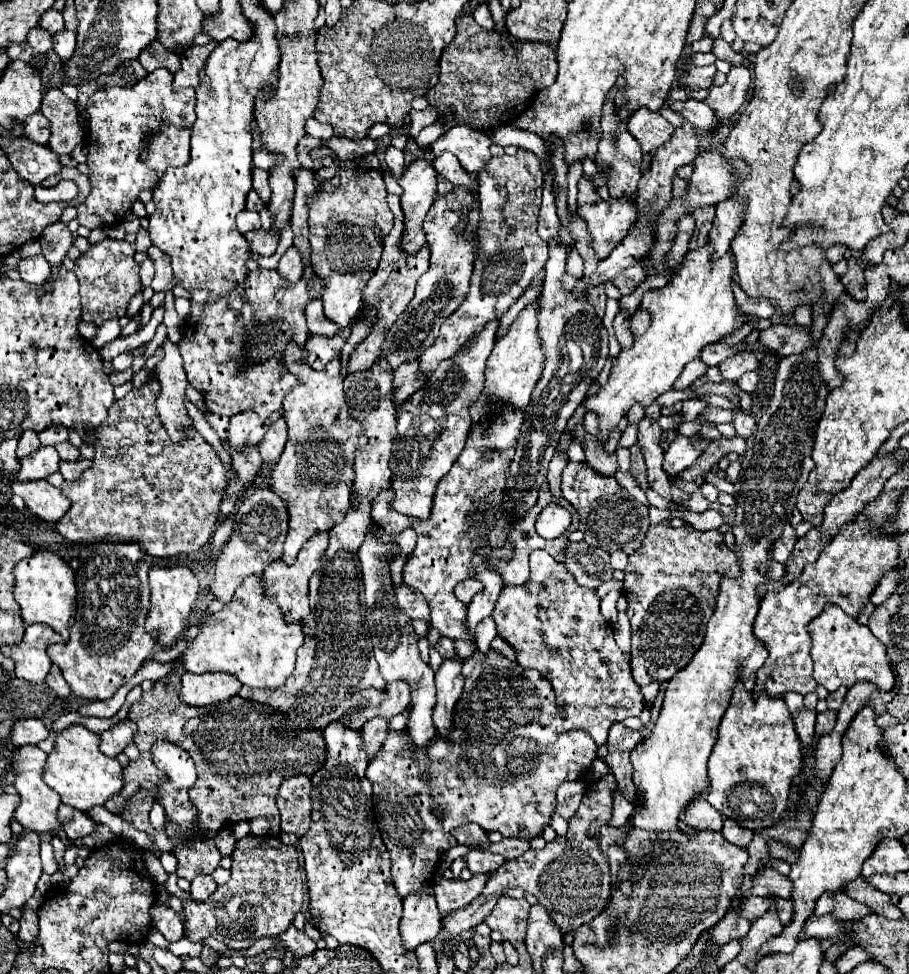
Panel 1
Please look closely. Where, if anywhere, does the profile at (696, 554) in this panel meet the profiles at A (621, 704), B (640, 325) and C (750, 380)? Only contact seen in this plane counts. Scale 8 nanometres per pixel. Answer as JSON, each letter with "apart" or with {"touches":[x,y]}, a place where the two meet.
{"A":{"touches":[632,674]},"B":"apart","C":"apart"}

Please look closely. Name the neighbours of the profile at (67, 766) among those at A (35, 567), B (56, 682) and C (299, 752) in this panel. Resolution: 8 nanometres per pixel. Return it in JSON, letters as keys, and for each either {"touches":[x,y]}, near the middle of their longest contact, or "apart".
{"A":"apart","B":"apart","C":{"touches":[119,789]}}

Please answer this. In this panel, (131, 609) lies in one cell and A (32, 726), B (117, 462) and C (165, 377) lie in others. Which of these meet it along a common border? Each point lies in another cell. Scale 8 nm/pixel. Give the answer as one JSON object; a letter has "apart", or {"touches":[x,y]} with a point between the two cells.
{"A":"apart","B":{"touches":[135,542]},"C":"apart"}

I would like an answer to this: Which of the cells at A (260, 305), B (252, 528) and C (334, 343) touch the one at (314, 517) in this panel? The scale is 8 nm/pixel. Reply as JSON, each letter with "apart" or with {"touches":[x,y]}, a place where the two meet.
{"A":{"touches":[286,348]},"B":{"touches":[287,514]},"C":{"touches":[307,363]}}

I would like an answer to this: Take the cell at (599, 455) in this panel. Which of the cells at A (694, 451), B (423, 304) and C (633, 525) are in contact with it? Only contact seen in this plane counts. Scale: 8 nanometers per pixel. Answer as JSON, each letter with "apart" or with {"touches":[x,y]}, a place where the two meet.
{"A":"apart","B":"apart","C":{"touches":[597,471]}}

